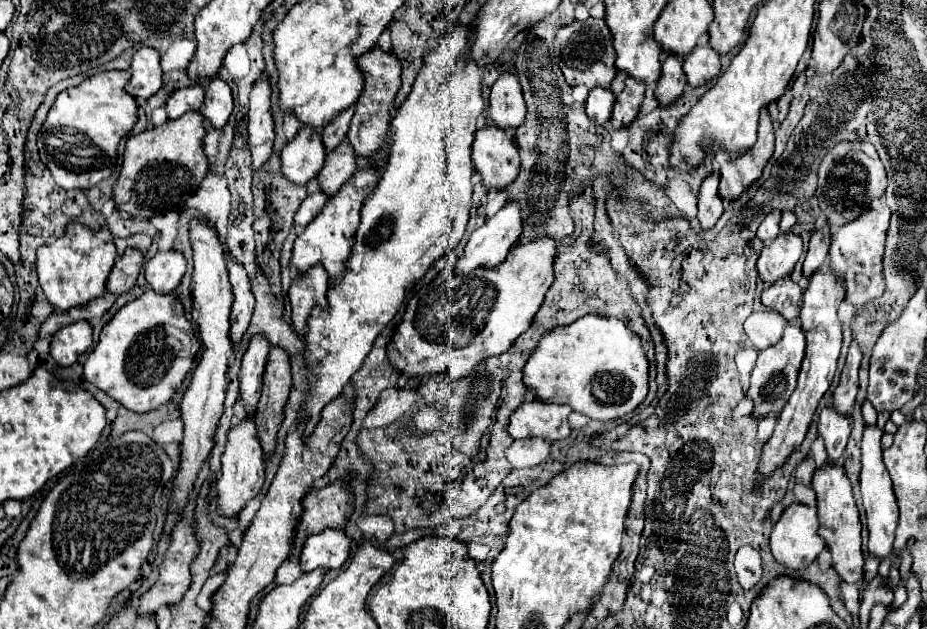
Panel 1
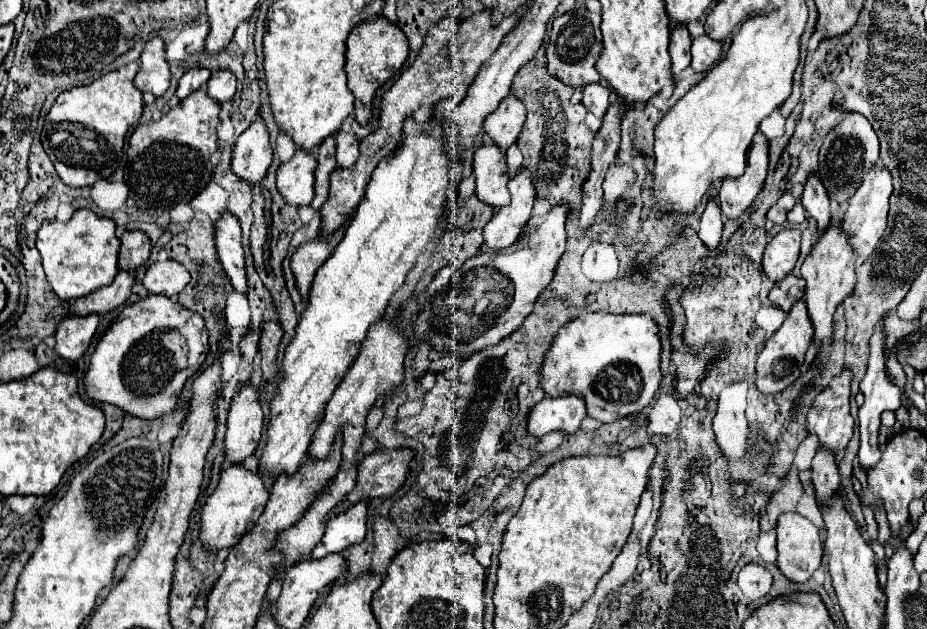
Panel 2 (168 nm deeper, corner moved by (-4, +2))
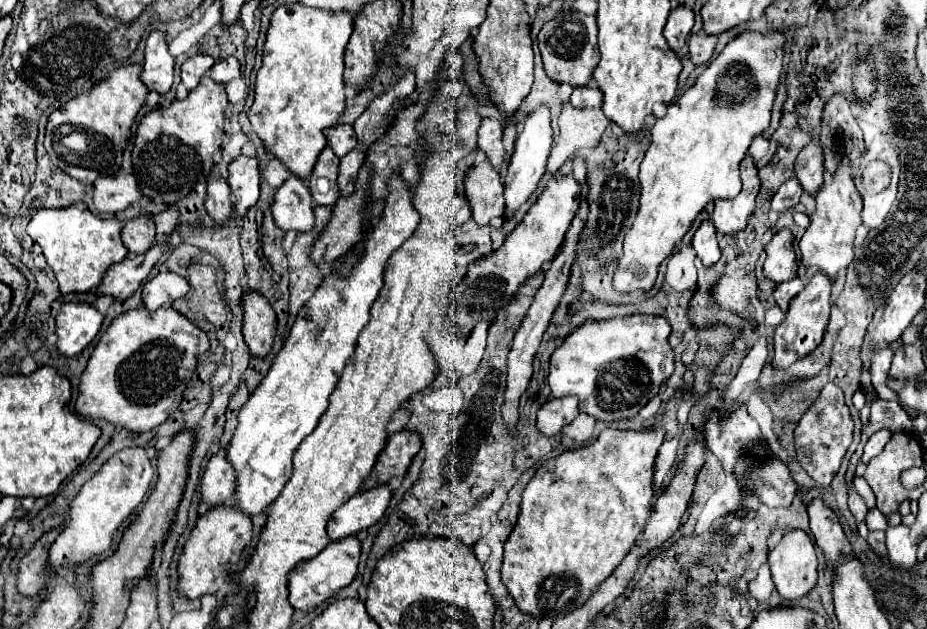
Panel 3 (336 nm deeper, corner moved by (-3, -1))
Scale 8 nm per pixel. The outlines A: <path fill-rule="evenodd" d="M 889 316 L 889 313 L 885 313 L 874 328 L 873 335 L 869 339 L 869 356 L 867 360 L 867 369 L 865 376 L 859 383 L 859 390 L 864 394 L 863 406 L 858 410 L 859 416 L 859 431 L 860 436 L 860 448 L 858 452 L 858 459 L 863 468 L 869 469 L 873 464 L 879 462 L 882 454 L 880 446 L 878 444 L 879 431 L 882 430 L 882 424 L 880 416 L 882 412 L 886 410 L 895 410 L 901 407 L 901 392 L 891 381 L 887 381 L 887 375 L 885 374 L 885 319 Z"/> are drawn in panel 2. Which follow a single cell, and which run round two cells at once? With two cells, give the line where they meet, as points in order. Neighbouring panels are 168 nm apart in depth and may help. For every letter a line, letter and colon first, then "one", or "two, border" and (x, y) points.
A: one

